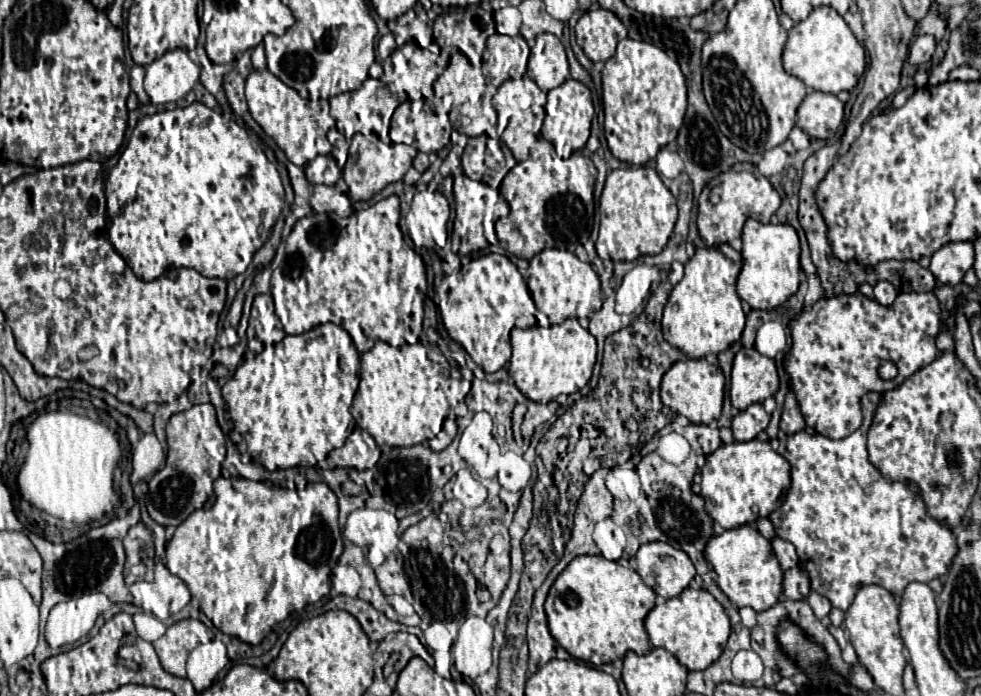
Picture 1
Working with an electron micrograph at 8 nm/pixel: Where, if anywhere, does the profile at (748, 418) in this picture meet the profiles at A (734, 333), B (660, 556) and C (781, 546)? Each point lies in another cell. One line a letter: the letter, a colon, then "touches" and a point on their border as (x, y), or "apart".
A: apart
B: apart
C: apart

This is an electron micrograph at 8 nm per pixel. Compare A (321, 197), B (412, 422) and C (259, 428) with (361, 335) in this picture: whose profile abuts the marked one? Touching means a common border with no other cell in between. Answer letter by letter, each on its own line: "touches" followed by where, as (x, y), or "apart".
A: touches (334, 212)
B: touches (389, 344)
C: touches (337, 325)

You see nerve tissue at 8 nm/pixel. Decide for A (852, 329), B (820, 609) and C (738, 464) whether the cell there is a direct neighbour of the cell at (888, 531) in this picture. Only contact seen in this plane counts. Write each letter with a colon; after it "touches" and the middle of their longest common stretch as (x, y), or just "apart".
A: touches (861, 422)
B: touches (822, 595)
C: touches (789, 478)

